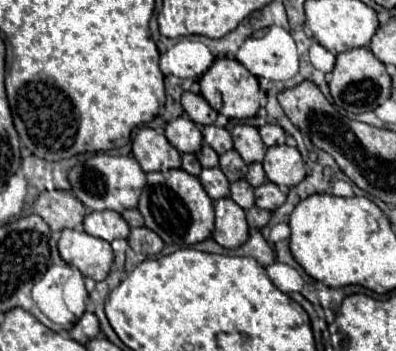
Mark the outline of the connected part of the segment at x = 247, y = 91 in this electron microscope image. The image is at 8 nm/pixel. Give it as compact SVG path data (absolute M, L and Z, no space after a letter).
M217 57L209 71L199 79L201 95L207 99L207 103L221 115L229 119L249 119L255 117L261 103L263 103L263 91L259 87L259 81L255 75L251 75L239 61L229 57Z

